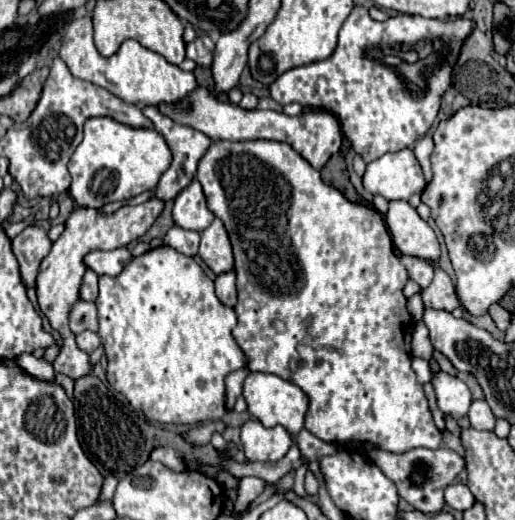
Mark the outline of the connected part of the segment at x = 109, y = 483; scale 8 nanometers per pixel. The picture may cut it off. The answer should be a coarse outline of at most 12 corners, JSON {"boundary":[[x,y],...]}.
{"boundary":[[114,475],[105,477],[96,504],[111,500],[118,479]]}

